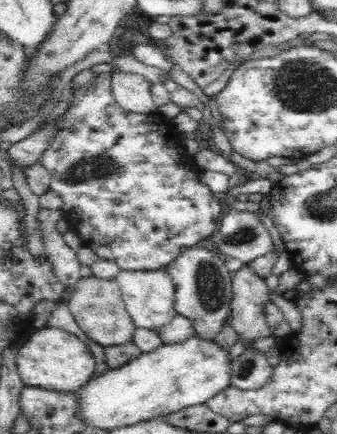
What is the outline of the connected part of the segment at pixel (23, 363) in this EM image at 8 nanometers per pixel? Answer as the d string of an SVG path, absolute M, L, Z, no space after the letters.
M47 326L33 330L29 334L18 351L16 366L25 386L59 393L77 392L94 377L97 370L97 363L89 344L66 330Z

